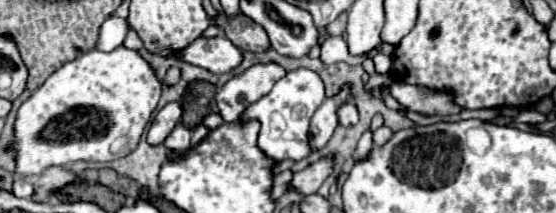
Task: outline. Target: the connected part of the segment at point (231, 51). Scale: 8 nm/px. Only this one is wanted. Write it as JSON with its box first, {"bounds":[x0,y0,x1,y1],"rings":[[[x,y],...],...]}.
{"bounds":[176,35,244,75],"rings":[[[218,35],[214,39],[198,37],[196,43],[188,45],[184,51],[176,53],[176,57],[184,59],[192,65],[204,67],[216,75],[222,75],[222,73],[236,69],[242,63],[244,53],[228,37]]]}

